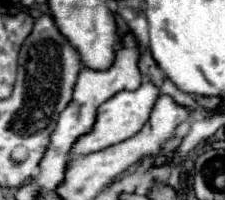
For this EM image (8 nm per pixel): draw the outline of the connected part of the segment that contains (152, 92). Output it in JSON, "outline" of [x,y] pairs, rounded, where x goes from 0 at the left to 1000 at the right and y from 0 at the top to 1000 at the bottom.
{"outline":[[[636,400],[636,420],[591,450],[591,460],[529,460],[511,470],[493,500],[476,500],[467,520],[440,530],[440,570],[431,570],[431,610],[413,630],[413,650],[378,680],[360,680],[333,720],[324,720],[324,790],[351,790],[351,780],[387,780],[404,760],[431,760],[431,750],[458,750],[476,730],[502,730],[502,720],[529,720],[582,680],[600,680],[636,620],[662,600],[671,580],[671,550],[689,530],[707,490],[707,440],[662,410],[662,400]]]}

